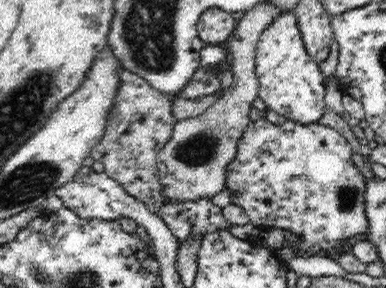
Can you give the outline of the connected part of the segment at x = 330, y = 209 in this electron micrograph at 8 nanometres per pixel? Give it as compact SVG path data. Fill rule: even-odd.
M262 115L246 126L243 140L239 142L237 157L227 168L226 188L236 192L233 203L245 210L251 224L256 225L258 230L285 228L302 236L302 241L295 248L306 252L307 256L313 256L317 250L337 249L343 240L366 233L365 177L355 169L351 159L353 153L344 136L330 126L299 124L291 119L283 119L277 124Z

